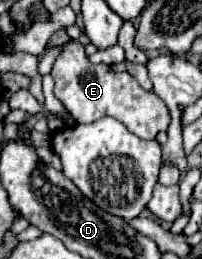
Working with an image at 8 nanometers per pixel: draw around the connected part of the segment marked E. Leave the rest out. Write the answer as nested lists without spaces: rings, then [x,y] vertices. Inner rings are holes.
[[[68,41],[60,45],[60,55],[52,65],[54,77],[54,95],[64,103],[64,107],[72,113],[76,123],[94,123],[104,115],[110,115],[124,123],[130,133],[140,139],[156,139],[160,131],[166,131],[170,125],[170,113],[164,101],[156,97],[154,91],[146,91],[140,87],[136,77],[128,71],[112,71],[106,63],[90,63],[84,45],[80,41]]]

